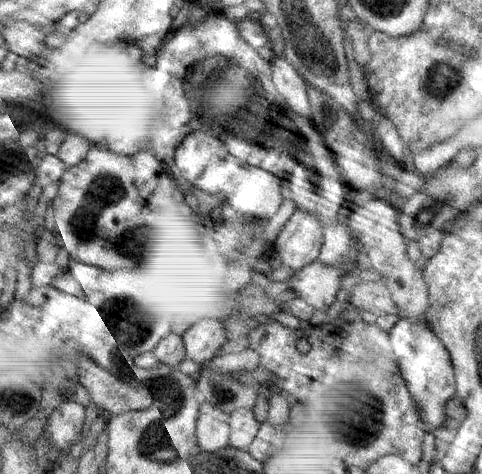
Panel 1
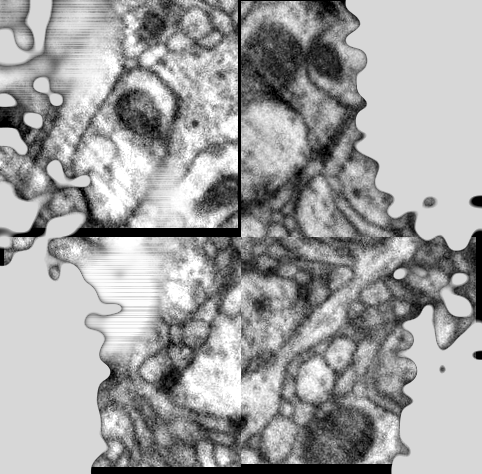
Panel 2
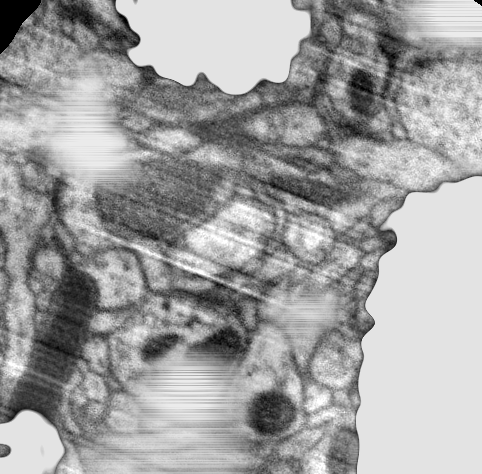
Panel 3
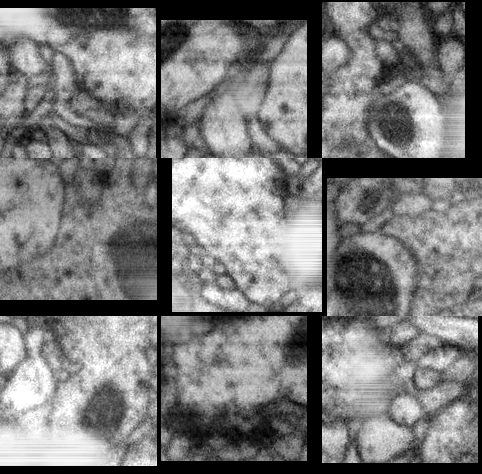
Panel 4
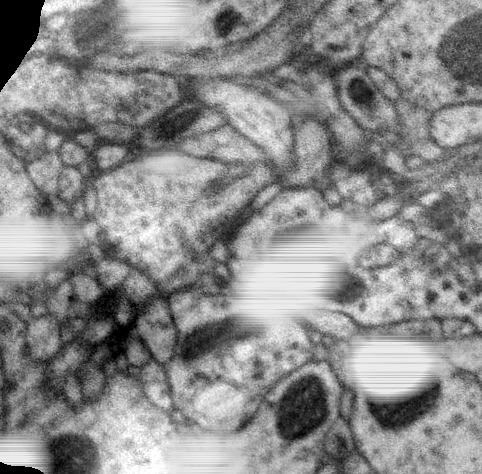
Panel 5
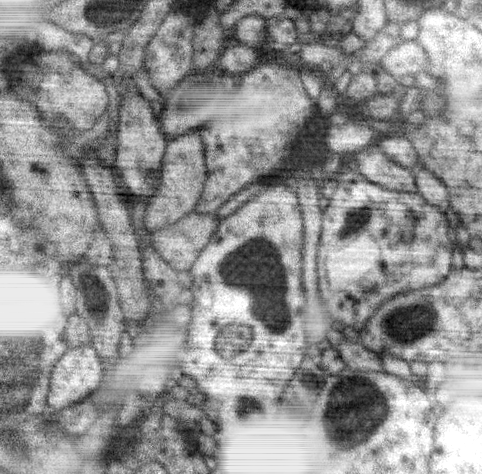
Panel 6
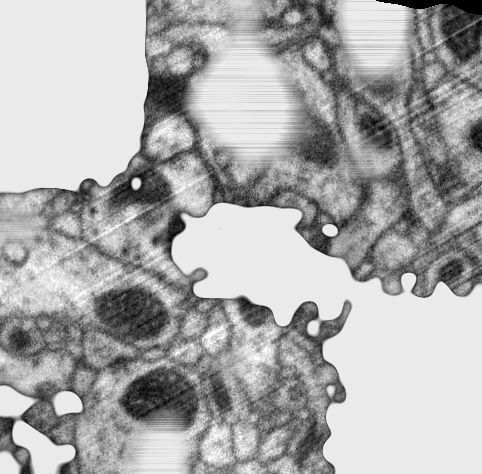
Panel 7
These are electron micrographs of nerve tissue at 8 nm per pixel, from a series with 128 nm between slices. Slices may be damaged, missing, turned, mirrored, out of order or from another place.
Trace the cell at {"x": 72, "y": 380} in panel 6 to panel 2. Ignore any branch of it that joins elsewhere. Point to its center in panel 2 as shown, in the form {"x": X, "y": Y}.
{"x": 121, "y": 154}

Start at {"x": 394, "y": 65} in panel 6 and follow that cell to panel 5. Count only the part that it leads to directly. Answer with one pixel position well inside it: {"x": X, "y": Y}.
{"x": 43, "y": 335}

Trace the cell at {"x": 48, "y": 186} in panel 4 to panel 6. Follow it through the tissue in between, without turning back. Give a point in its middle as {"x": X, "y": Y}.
{"x": 376, "y": 243}

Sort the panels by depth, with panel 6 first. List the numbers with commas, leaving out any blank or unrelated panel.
6, 5, 7, 1, 3, 2, 4

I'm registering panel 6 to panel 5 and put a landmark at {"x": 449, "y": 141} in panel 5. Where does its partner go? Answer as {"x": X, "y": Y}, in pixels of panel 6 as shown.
{"x": 102, "y": 373}

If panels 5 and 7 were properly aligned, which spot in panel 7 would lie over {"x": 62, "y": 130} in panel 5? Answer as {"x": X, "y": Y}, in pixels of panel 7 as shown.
{"x": 331, "y": 3}

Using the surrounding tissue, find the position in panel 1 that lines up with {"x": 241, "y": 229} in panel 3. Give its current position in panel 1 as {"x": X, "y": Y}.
{"x": 252, "y": 191}

